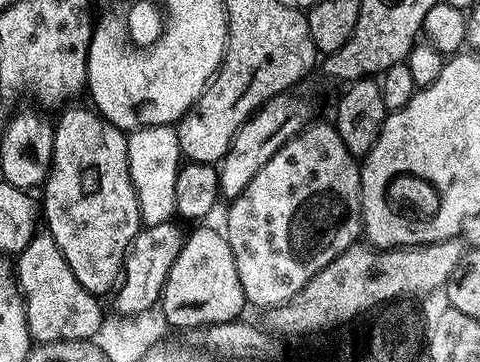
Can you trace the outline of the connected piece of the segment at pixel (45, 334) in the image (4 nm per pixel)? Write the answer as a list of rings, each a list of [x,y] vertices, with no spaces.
[[[36,234],[32,242],[28,242],[26,249],[17,253],[16,275],[22,295],[26,297],[26,317],[31,335],[37,339],[39,336],[39,341],[88,340],[100,330],[104,311],[98,305],[101,304],[99,297],[93,296],[88,290],[84,290],[84,286],[80,286],[80,282],[76,282],[76,274],[72,274],[64,254],[60,254],[56,242],[49,234]]]

